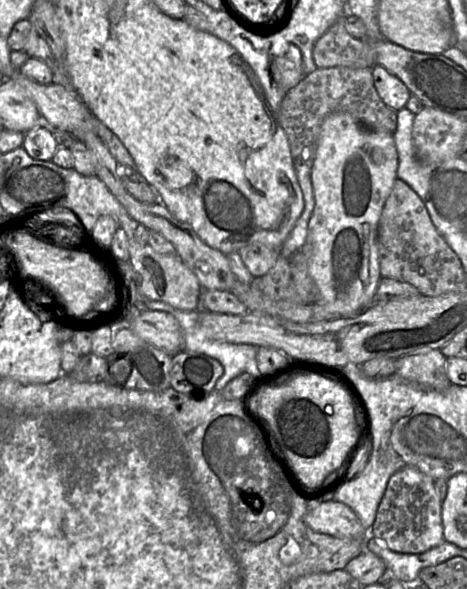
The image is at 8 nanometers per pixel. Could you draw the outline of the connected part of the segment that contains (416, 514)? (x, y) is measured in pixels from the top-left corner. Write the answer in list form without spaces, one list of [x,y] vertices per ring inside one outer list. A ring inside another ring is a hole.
[[[406,466],[394,473],[388,481],[369,534],[397,553],[423,553],[440,544],[444,540],[442,502],[434,479],[413,466]]]

